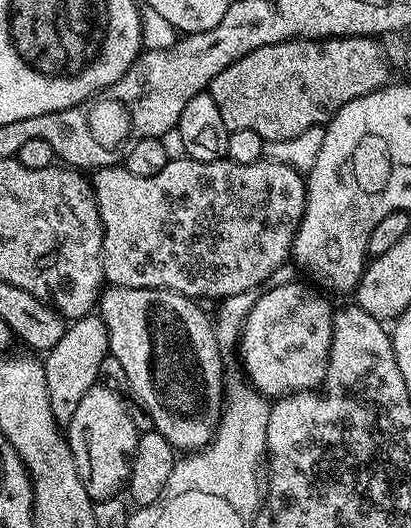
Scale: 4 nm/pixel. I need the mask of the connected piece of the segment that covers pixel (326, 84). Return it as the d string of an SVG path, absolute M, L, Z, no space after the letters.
M324 37L272 43L224 67L224 71L212 79L208 91L212 99L216 99L224 127L232 131L256 131L267 143L287 141L313 125L325 126L344 103L368 95L391 80L390 61L378 44L373 37Z

